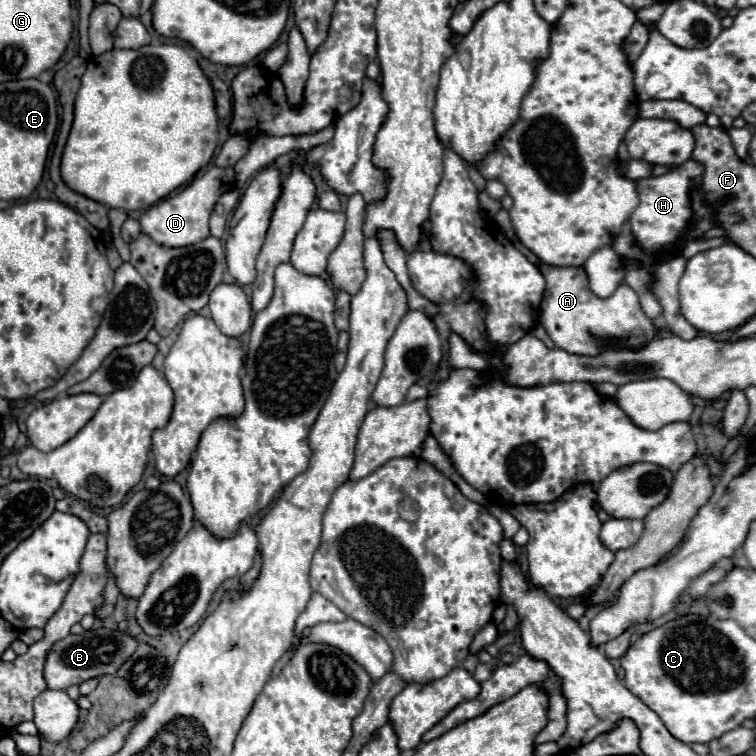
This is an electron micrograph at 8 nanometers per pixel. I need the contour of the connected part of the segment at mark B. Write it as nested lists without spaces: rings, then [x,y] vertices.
[[[98,627],[96,631],[86,631],[82,635],[68,635],[60,643],[56,643],[46,659],[44,675],[48,689],[68,689],[70,685],[80,685],[86,679],[96,679],[104,675],[116,673],[124,661],[132,657],[136,651],[138,641],[132,637],[128,631],[118,631],[118,629],[106,629]]]

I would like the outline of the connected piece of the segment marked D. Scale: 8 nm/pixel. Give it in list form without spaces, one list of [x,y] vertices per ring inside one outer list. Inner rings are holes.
[[[220,167],[208,169],[202,177],[196,177],[194,181],[190,181],[176,195],[146,209],[140,217],[142,233],[146,233],[154,243],[158,243],[162,247],[188,247],[188,245],[204,241],[210,235],[208,219],[210,219],[212,207],[216,205],[218,197],[226,191],[224,183],[226,183],[224,169],[220,169]]]

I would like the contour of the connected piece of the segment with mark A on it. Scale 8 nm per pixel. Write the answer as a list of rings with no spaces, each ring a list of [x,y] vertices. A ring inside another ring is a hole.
[[[540,265],[546,279],[546,291],[540,305],[540,325],[546,329],[558,349],[574,355],[600,355],[602,339],[620,339],[628,349],[640,349],[656,337],[656,325],[640,307],[634,289],[620,285],[608,299],[598,299],[588,289],[588,277],[582,267],[554,267]]]

